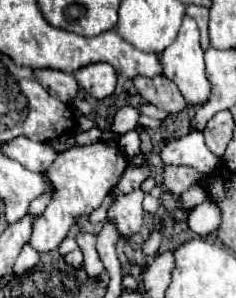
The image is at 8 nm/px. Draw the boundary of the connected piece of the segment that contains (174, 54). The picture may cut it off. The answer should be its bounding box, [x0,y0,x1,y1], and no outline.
[161,16,211,108]

